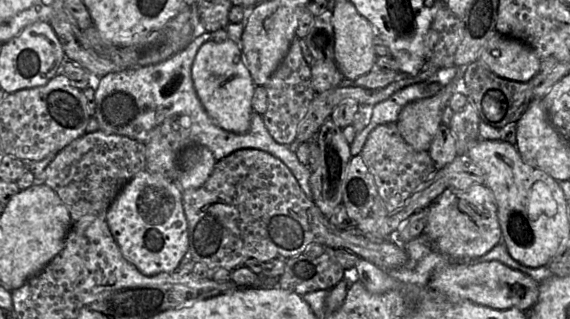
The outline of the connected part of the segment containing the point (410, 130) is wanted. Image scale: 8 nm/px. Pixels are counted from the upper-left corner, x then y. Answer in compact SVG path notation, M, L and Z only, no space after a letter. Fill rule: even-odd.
M442 90L434 96L408 103L399 113L396 125L403 139L417 151L429 150L430 144L442 123L441 117L445 104L442 101Z

